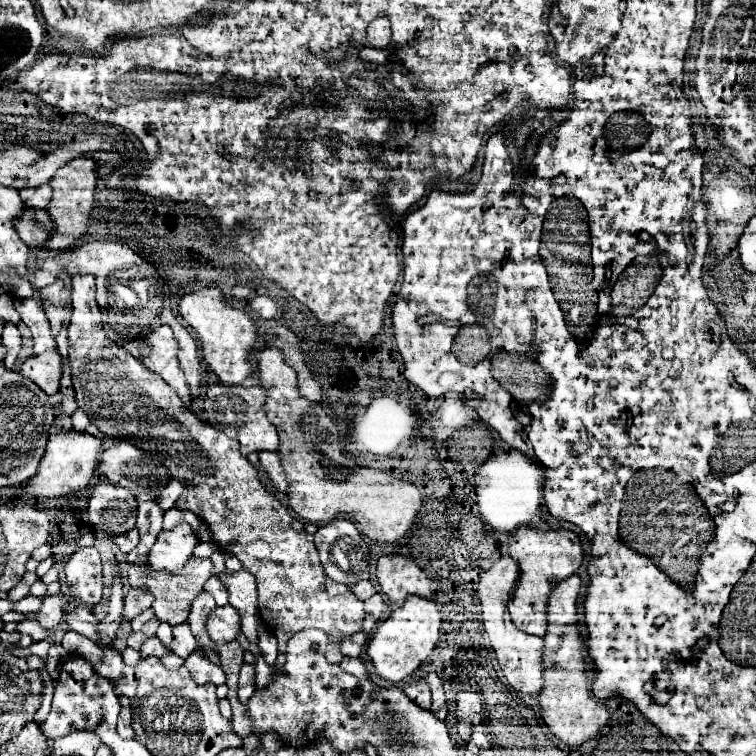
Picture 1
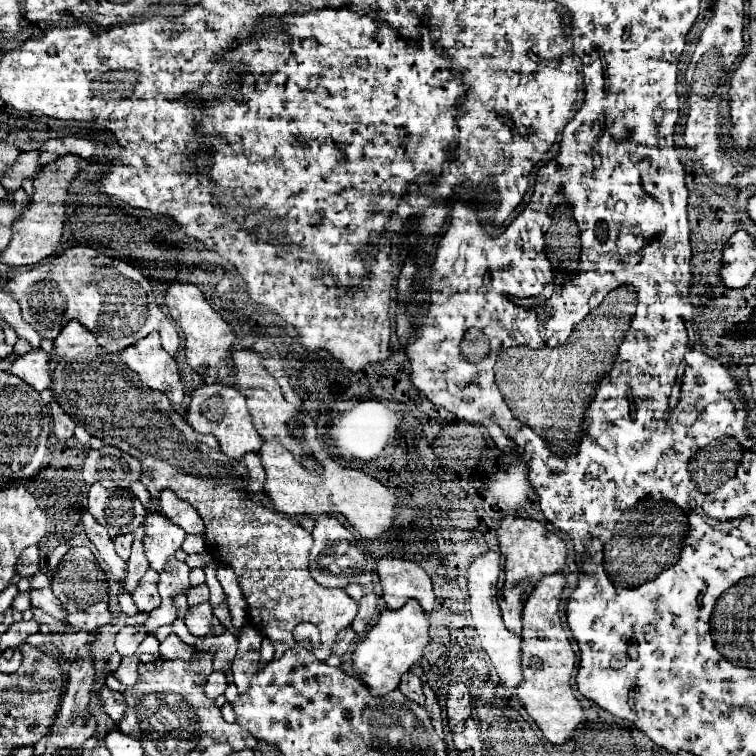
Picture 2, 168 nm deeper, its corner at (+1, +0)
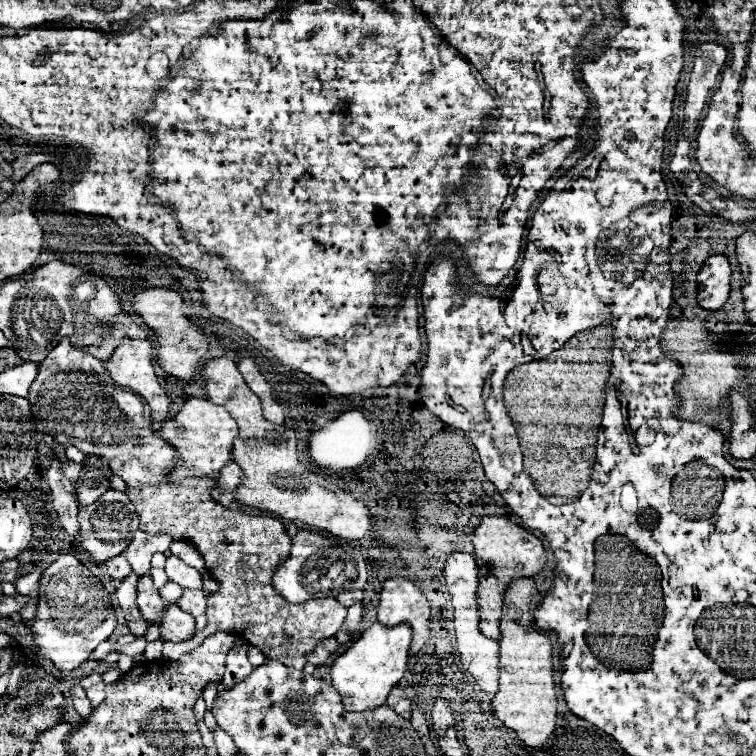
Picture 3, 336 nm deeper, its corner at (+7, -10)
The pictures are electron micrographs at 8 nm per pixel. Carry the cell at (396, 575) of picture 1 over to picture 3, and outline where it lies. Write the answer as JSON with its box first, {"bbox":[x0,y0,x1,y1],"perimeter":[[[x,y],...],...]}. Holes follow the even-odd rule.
{"bbox":[377,578,429,654],"perimeter":[[[391,578],[385,582],[377,606],[377,620],[385,626],[407,622],[413,630],[409,654],[417,654],[429,638],[429,602],[423,592],[407,578]]]}

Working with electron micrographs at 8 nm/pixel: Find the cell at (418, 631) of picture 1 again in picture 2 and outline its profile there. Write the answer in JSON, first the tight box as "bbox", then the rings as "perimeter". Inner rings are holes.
{"bbox":[353,600,429,696],"perimeter":[[[409,600],[401,610],[385,610],[379,622],[365,634],[353,652],[353,664],[359,678],[377,696],[387,694],[399,686],[399,680],[423,656],[429,642],[429,620],[419,602]]]}

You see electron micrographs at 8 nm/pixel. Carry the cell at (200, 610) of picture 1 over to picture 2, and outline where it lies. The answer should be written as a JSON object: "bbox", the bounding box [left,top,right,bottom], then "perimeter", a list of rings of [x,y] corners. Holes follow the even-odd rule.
{"bbox":[187,584,209,606],"perimeter":[[[207,584],[193,586],[187,592],[187,602],[189,602],[189,606],[197,606],[197,604],[203,604],[203,602],[209,602],[209,588],[207,588]]]}

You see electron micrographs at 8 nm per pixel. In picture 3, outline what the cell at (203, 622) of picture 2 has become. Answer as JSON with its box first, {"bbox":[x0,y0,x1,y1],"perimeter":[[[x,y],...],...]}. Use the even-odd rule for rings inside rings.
{"bbox":[159,604,195,642],"perimeter":[[[169,604],[161,616],[159,628],[165,642],[183,642],[193,636],[195,620],[193,616],[185,614],[177,604]]]}

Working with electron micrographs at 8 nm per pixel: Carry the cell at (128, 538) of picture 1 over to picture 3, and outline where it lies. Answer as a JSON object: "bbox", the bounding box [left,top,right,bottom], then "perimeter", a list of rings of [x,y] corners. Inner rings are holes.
{"bbox":[105,554,131,580],"perimeter":[[[119,554],[111,560],[107,560],[105,566],[107,566],[107,572],[113,580],[125,580],[131,574],[131,568],[129,568],[129,562],[125,560],[125,554]]]}

